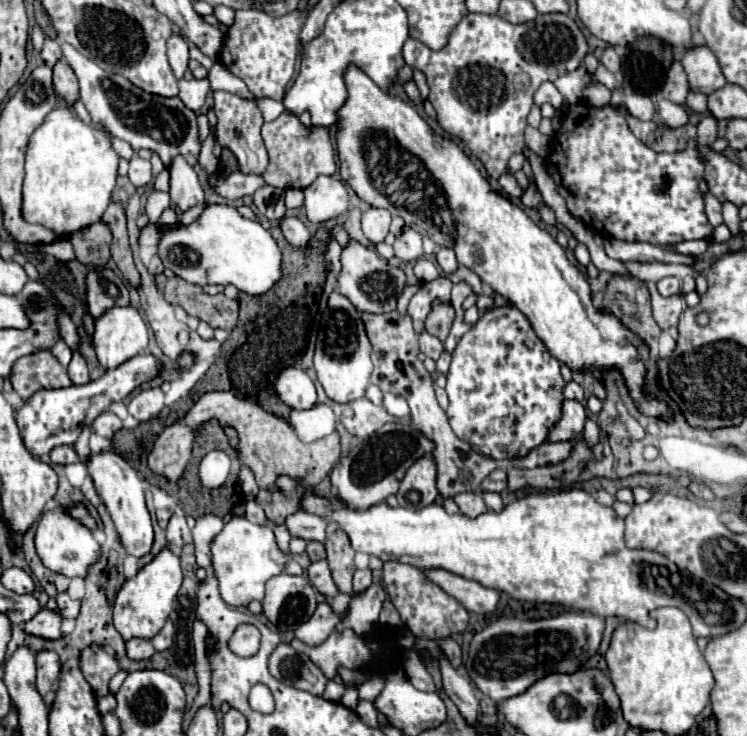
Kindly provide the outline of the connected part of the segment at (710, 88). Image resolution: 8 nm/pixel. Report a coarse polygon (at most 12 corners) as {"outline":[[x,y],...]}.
{"outline":[[707,46],[689,48],[681,64],[693,90],[711,94],[727,84]]}

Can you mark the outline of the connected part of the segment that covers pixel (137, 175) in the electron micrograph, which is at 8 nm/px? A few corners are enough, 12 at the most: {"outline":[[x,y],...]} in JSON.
{"outline":[[135,156],[129,180],[137,188],[149,184],[151,162]]}

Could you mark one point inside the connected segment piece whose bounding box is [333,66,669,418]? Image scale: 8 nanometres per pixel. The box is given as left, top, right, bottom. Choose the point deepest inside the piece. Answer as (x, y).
(389, 155)

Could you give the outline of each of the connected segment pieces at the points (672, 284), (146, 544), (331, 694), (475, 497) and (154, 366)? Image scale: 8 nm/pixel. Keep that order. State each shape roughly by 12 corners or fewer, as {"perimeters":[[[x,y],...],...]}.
{"perimeters":[[[663,278],[657,282],[661,296],[683,294],[679,278]],[[115,450],[85,460],[125,550],[153,544],[143,478]],[[331,680],[323,698],[339,702],[345,686]],[[479,492],[455,496],[459,510],[471,518],[487,512]],[[153,356],[87,386],[37,390],[15,410],[25,446],[47,460],[113,400],[159,372]]]}

